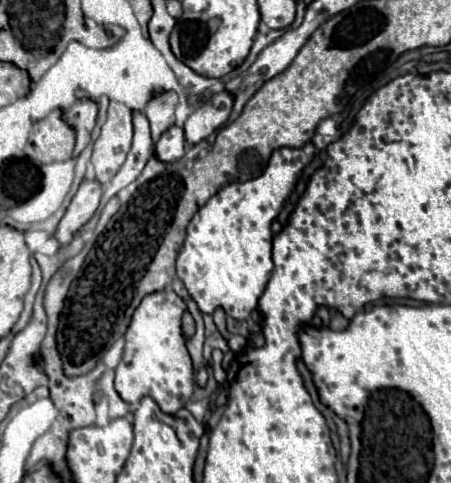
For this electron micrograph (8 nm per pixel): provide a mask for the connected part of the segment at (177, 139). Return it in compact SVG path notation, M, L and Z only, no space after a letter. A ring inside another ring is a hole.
M170 126L160 140L154 144L156 160L160 162L174 162L184 156L184 132L178 126Z

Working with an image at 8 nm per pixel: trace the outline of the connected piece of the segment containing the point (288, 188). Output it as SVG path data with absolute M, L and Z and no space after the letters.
M312 144L298 150L274 150L262 176L226 184L194 214L176 260L176 272L200 312L212 314L216 308L224 308L224 312L236 320L248 320L252 310L256 310L258 298L274 268L270 224L290 196L298 174L312 160L312 154Z

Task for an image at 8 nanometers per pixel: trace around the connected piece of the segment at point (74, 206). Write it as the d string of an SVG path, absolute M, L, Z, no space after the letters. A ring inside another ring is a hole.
M84 180L80 184L76 196L72 198L72 202L54 234L56 240L60 242L60 246L70 244L74 234L94 216L94 212L100 206L100 196L102 196L102 186L96 180L92 180L92 182Z

